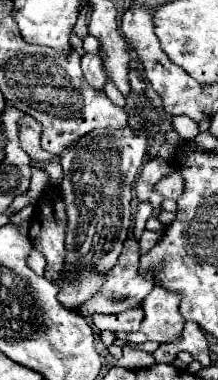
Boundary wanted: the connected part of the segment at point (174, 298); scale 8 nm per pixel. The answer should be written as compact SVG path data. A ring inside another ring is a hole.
M154 285L154 289L148 293L148 299L144 299L142 309L146 313L140 331L130 333L128 341L132 343L142 343L142 341L156 341L162 343L172 343L180 339L182 327L184 327L184 317L178 311L180 305L180 295L174 291L164 291L164 287Z

